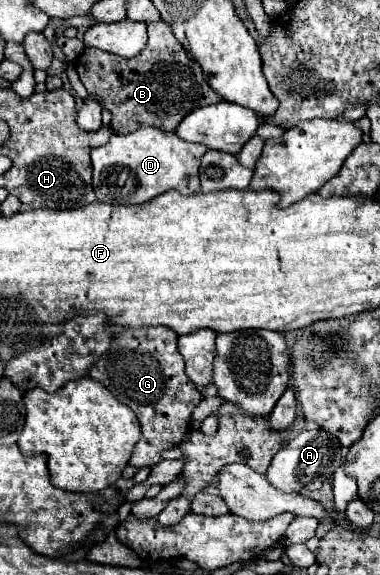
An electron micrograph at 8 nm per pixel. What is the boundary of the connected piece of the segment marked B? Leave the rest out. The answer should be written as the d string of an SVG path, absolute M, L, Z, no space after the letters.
M163 20L149 22L147 48L135 58L121 58L99 48L85 48L75 60L77 74L91 96L101 96L103 108L113 114L111 130L115 134L129 134L141 126L153 126L165 132L173 132L179 122L195 108L221 102L203 70L195 60L187 56L173 30Z

